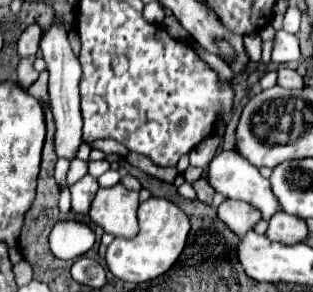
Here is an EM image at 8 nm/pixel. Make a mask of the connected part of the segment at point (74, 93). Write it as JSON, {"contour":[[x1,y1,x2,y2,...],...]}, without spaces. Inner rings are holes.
{"contour":[[55,21,51,23,51,29,41,39,41,53,49,71,49,99,51,99,53,119,55,119,55,153,57,157,73,161,77,157,79,145,83,143,83,135,81,135,83,121,81,121,81,109,79,109,81,65,69,47,67,33]]}

